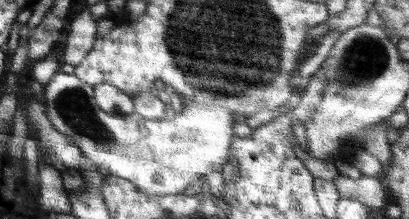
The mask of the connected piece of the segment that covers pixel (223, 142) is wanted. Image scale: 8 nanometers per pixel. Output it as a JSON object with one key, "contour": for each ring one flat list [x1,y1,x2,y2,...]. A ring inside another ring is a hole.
{"contour":[[61,69,53,74,40,99,43,104,41,114,44,115,53,128,65,134,69,140,77,142,77,148,88,159,89,163,95,162,100,167,107,168,109,175,130,180,144,193,151,196,162,197,165,195,183,193,190,184,202,185,201,176,208,175,216,170,222,172,227,155,231,150,231,134,233,123,244,122,245,116,229,116,229,110,223,106,207,106,199,102,189,102,182,112,175,112,173,118,147,118,133,112,129,114,109,114,99,109,93,97,94,87,87,82,79,80,73,73,65,74]]}

